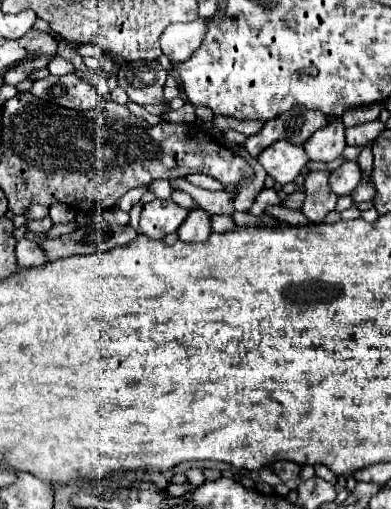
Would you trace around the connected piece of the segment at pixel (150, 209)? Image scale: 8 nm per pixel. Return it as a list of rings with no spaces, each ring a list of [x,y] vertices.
[[[152,200],[144,204],[138,232],[146,234],[152,240],[162,240],[166,234],[176,232],[186,216],[188,210],[180,208],[172,200]]]

